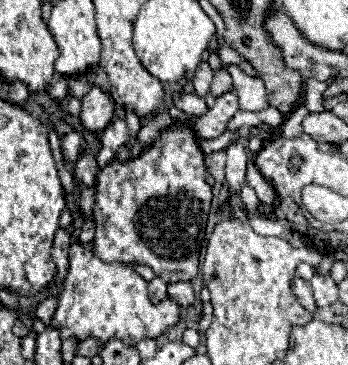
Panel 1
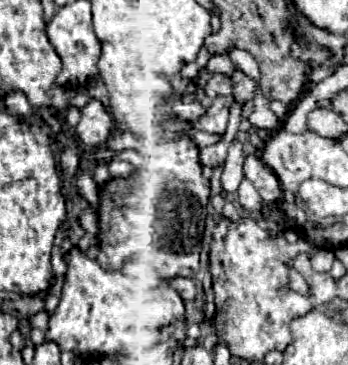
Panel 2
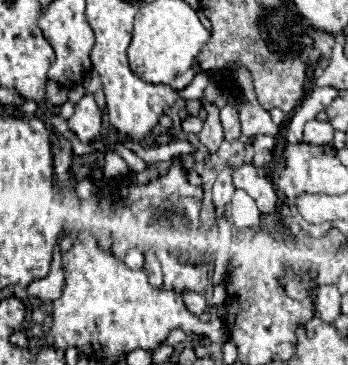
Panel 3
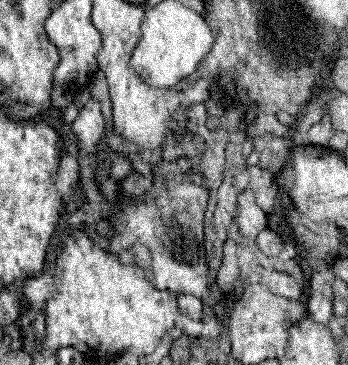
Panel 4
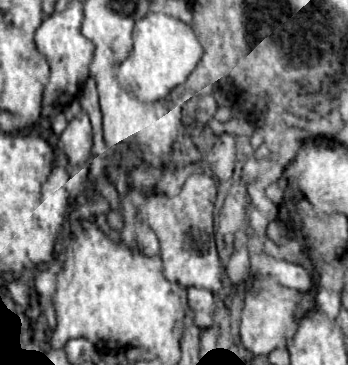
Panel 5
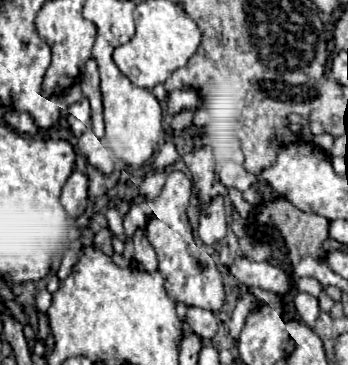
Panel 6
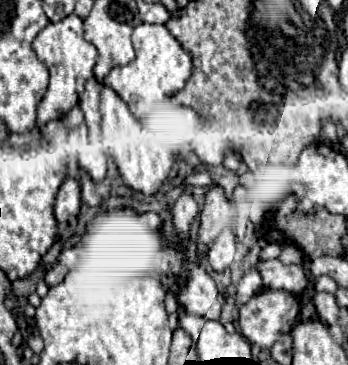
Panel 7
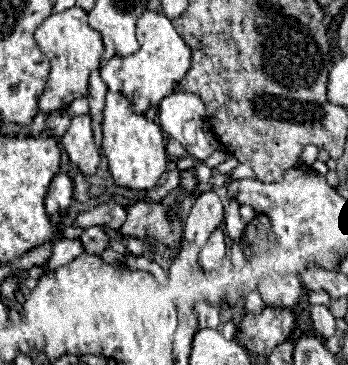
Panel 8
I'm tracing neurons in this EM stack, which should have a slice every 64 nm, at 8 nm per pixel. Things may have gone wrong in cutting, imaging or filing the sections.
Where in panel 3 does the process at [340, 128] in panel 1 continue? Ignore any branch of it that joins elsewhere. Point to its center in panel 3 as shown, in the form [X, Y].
[316, 133]

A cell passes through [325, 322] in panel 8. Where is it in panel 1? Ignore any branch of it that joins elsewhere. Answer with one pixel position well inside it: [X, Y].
[326, 293]

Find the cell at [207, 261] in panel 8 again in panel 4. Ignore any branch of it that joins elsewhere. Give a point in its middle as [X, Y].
[228, 199]

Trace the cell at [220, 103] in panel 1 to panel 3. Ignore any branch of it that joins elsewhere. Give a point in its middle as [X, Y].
[211, 136]

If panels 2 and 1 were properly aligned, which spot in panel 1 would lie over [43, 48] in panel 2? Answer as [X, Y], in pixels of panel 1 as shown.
[43, 40]

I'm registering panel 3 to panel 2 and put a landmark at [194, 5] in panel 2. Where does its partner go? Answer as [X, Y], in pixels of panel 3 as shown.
[188, 12]

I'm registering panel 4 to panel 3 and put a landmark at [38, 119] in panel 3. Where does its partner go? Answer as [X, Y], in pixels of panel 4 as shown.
[44, 120]

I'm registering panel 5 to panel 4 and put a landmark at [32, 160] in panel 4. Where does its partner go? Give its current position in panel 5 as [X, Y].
[22, 169]

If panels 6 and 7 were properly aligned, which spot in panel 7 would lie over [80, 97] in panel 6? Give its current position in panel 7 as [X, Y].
[79, 119]

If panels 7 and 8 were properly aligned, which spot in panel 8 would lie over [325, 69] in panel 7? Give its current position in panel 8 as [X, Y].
[318, 83]

